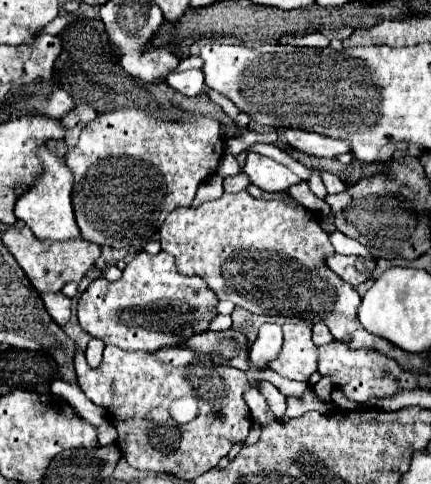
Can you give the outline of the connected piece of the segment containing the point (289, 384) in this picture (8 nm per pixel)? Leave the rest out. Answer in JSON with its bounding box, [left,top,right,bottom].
[257,369,311,399]

